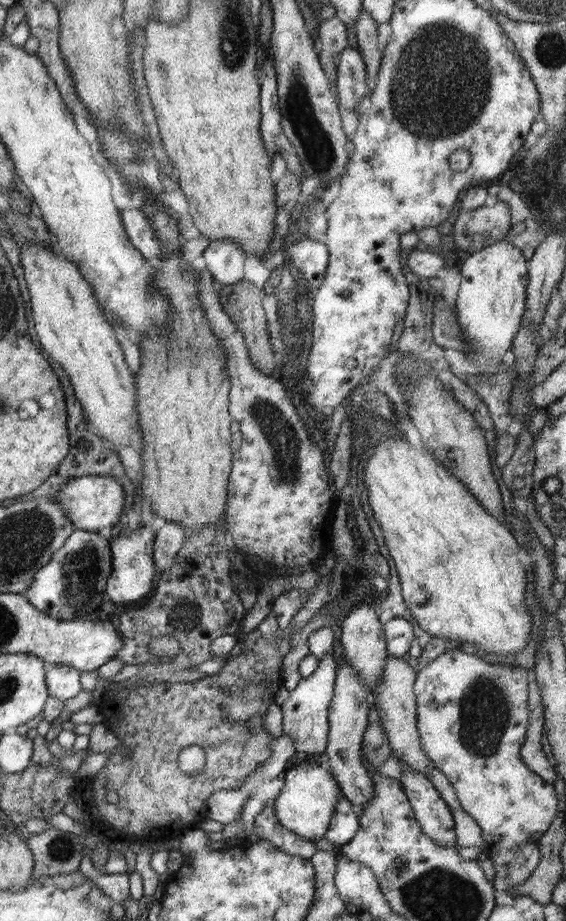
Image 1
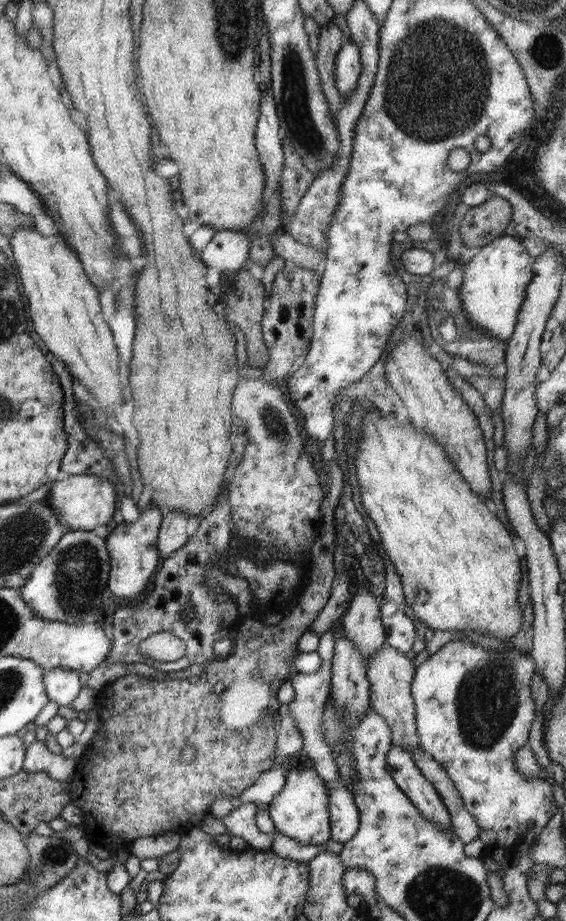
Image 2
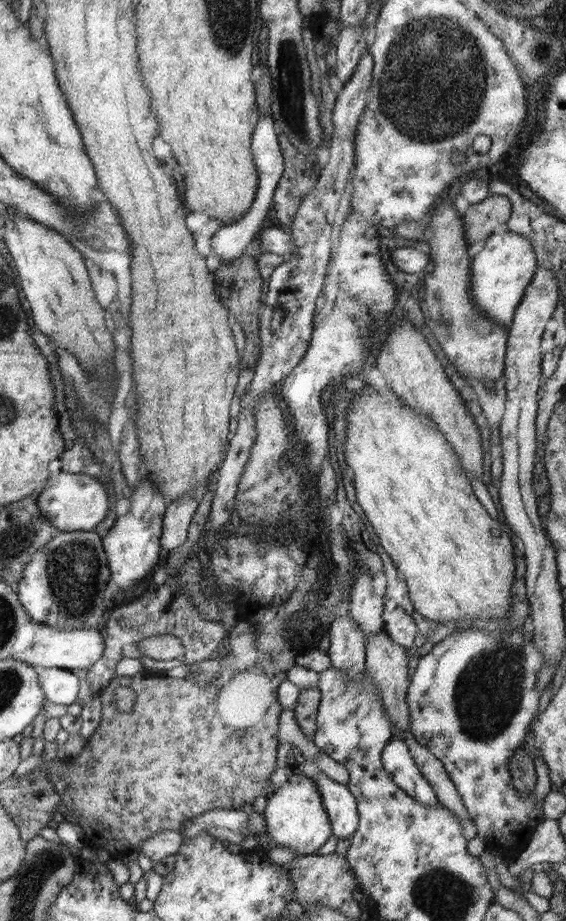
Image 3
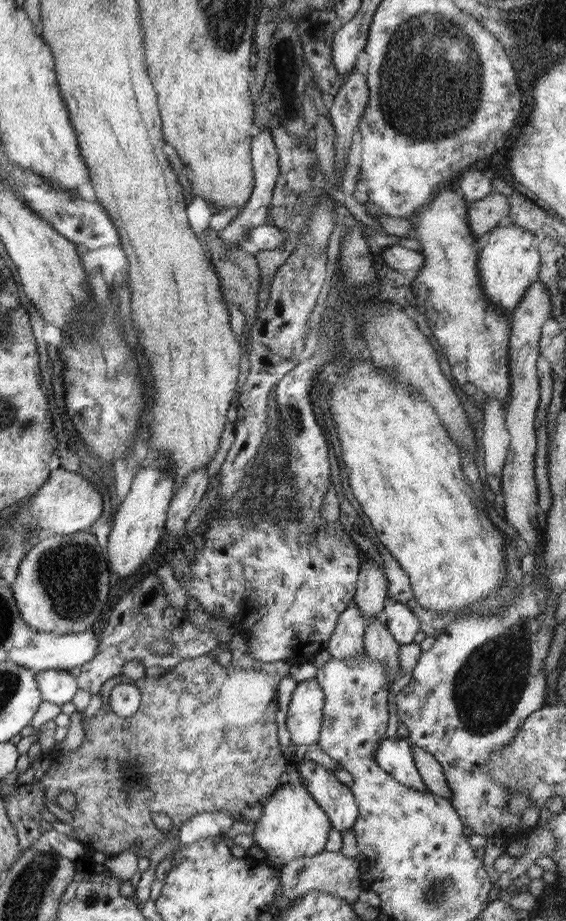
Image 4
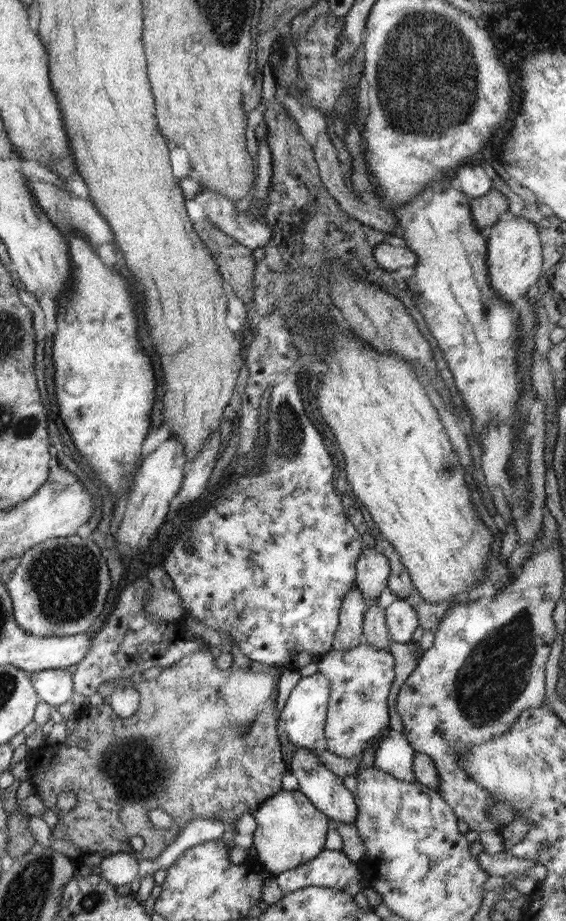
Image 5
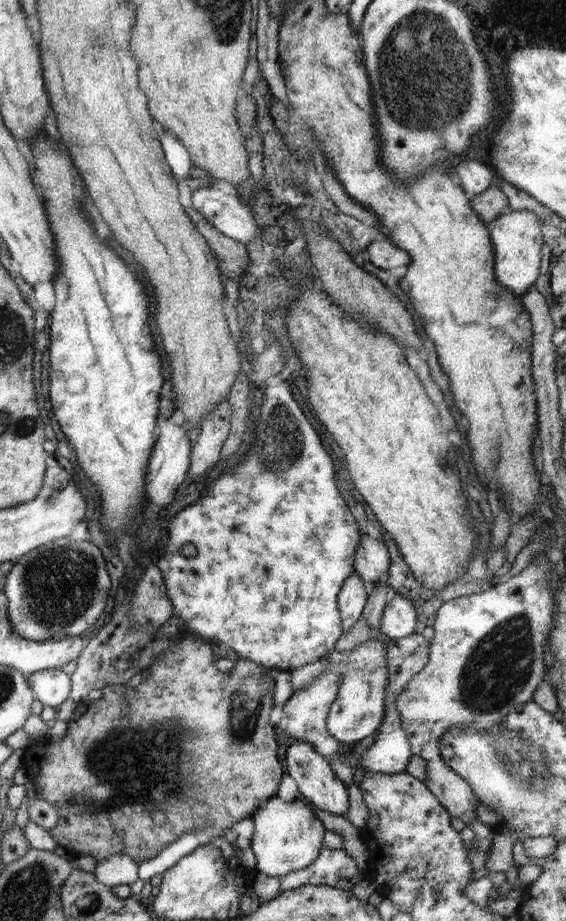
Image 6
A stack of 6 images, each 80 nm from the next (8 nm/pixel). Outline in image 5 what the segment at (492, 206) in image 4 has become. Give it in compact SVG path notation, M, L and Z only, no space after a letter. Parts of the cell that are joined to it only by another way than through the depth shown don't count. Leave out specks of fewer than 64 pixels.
M494 188L483 196L470 199L469 206L470 214L480 230L486 226L494 226L509 211L507 197Z

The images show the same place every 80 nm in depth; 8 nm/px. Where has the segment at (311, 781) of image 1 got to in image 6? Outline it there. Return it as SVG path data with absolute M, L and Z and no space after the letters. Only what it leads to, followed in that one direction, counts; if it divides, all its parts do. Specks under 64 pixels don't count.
M274 796L268 799L263 808L253 812L251 818L254 821L250 846L254 854L253 868L272 878L280 879L285 874L310 866L325 845L323 836L326 828L303 800L284 802Z

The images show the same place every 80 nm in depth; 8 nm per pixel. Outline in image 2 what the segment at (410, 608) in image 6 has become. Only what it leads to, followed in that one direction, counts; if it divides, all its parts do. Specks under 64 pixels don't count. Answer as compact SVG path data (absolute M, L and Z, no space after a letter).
M398 610L392 616L384 618L382 622L386 630L386 643L388 646L392 646L394 650L402 652L402 654L406 654L412 649L417 636L412 619Z

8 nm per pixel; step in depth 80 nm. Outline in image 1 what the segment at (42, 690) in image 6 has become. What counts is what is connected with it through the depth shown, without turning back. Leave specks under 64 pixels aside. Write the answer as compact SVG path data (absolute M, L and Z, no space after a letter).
M45 664L46 685L49 696L58 700L67 701L76 697L82 686L80 683L80 671L65 665Z

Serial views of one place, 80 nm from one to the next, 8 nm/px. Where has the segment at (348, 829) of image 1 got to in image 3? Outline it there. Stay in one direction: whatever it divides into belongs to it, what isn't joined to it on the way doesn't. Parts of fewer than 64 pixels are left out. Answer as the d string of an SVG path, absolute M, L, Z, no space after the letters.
M323 772L311 779L320 793L334 836L339 840L350 839L359 823L356 798L346 785L328 778Z

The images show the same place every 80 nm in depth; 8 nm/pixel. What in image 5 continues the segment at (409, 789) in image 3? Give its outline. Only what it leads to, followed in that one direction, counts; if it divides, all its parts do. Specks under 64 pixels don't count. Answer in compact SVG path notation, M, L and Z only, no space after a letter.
M389 729L380 738L374 767L391 774L392 777L406 782L414 782L413 771L415 751L406 735L401 731Z

